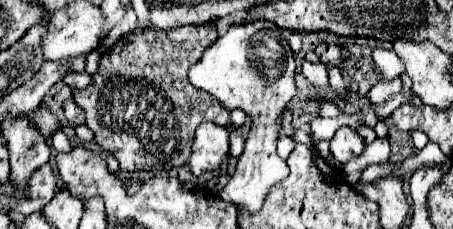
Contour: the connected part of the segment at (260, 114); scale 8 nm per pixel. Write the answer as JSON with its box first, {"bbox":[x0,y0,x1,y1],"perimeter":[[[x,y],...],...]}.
{"bbox":[188,20,296,212],"perimeter":[[[266,20],[230,26],[228,32],[204,52],[202,60],[188,70],[188,80],[194,88],[212,94],[224,106],[236,104],[236,108],[242,108],[252,118],[252,130],[248,134],[244,154],[236,164],[230,182],[218,192],[222,200],[228,200],[238,208],[246,208],[248,212],[258,212],[268,190],[288,176],[286,162],[276,154],[276,138],[286,104],[296,94],[296,62],[288,40],[280,34],[280,30],[266,28]]]}

